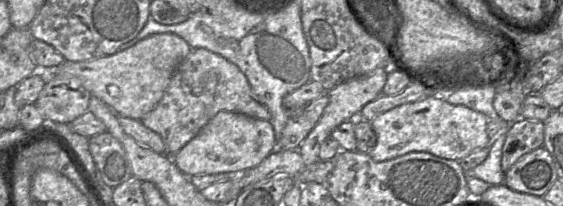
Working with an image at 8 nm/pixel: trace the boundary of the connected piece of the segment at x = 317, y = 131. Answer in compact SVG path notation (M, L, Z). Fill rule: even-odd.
M377 68L369 74L345 81L328 91L327 95L329 102L325 107L322 116L298 147L305 167L319 160L321 144L325 139L330 137L331 132L337 126L345 121L356 119L359 116L361 109L367 103L375 100L382 93L387 75L388 74L384 68Z

